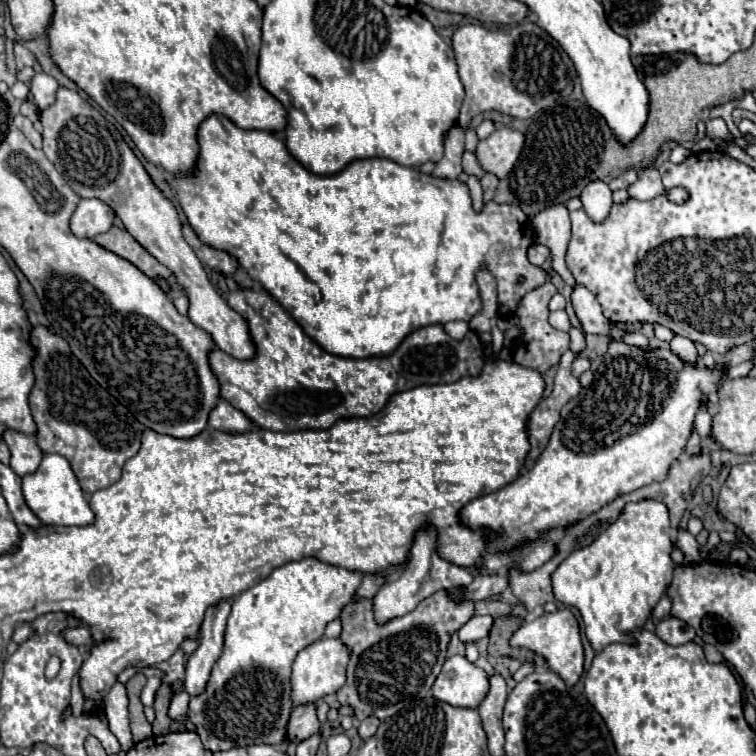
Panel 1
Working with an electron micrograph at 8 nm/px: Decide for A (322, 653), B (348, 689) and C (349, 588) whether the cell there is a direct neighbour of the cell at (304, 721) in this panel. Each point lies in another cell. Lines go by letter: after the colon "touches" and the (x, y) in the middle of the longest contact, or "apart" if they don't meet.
A: touches (305, 704)
B: apart
C: touches (286, 725)

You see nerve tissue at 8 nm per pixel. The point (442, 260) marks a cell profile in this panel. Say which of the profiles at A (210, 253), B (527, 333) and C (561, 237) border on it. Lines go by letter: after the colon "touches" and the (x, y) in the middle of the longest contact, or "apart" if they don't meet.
A: touches (211, 245)
B: touches (525, 294)
C: touches (532, 231)

